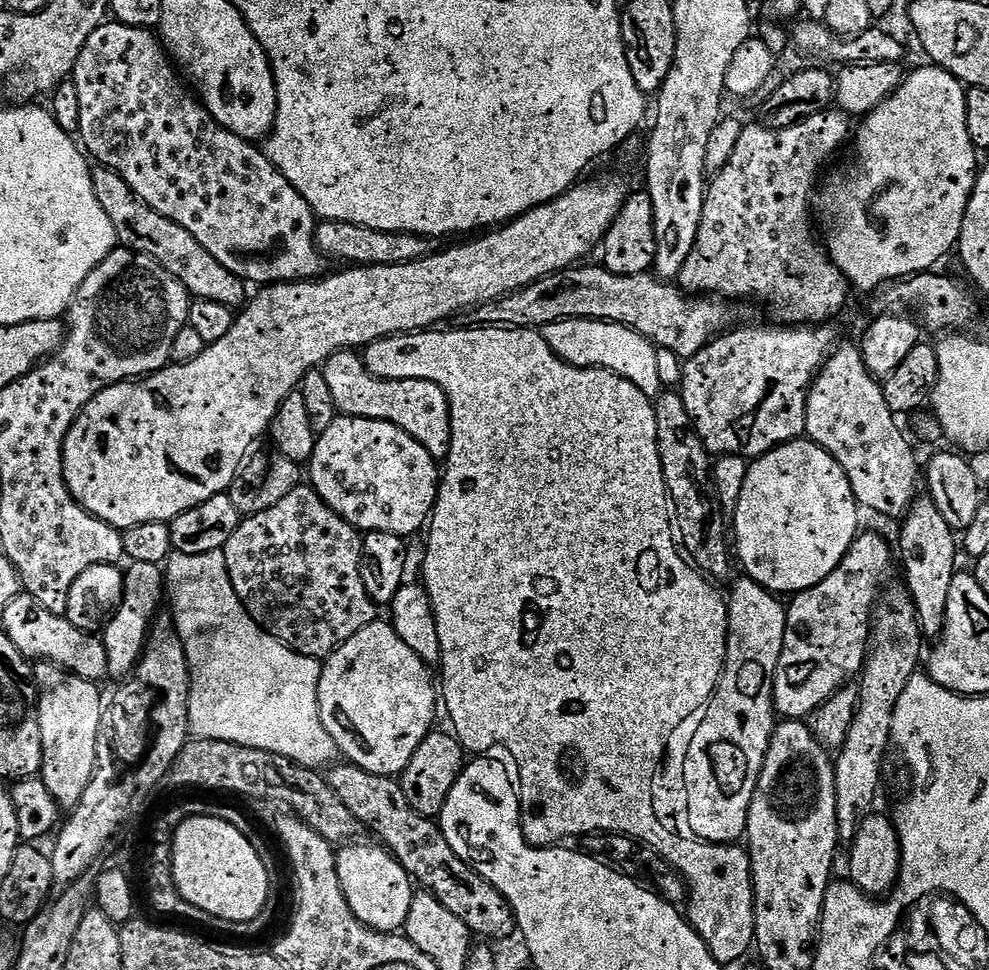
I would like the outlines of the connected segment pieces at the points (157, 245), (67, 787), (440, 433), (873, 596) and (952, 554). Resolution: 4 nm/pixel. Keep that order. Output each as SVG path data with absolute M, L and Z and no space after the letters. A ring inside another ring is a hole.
M103 166L97 167L92 173L92 181L100 208L106 210L109 225L116 231L116 239L123 247L157 260L171 276L182 282L189 297L222 302L222 306L233 310L239 309L247 301L248 286L245 281L230 274L230 270L226 270L226 266L222 266L222 262L214 258L214 254L206 254L194 234L182 230L178 222L158 214L158 210L154 210L144 201L137 200L128 183L117 172Z
M37 663L34 679L38 689L38 726L42 730L42 766L38 779L46 782L46 790L54 794L54 802L61 810L71 810L78 806L78 802L82 802L82 794L86 794L86 786L90 786L96 769L98 726L102 722L106 700L105 697L100 697L100 692L96 689L99 687L93 681L78 678L72 672L65 672L57 664Z
M352 350L334 353L322 365L322 371L326 383L330 386L330 394L334 397L334 406L339 415L390 422L406 434L410 434L410 438L417 440L437 462L447 461L452 441L452 415L446 394L437 384L429 380L380 380L364 365L363 359Z
M861 531L856 537L856 541L850 546L850 550L846 550L846 554L842 558L842 562L830 574L826 574L826 578L822 578L822 582L818 582L812 588L807 588L804 592L797 592L791 597L792 605L787 605L787 616L785 626L785 642L784 649L781 652L781 660L777 664L776 676L773 678L773 702L775 704L775 711L779 713L784 720L799 720L803 721L805 718L811 717L813 712L817 712L829 700L834 693L840 688L845 687L851 678L859 677L864 670L865 661L868 658L870 651L870 641L872 639L872 629L874 627L874 613L876 611L877 603L882 595L882 587L880 583L884 580L884 575L888 572L888 567L891 566L893 560L894 564L894 548L887 544L882 537L876 532Z
M927 494L917 495L901 524L904 525L900 528L898 560L899 563L900 560L904 563L903 583L916 607L916 621L920 624L921 633L936 642L944 635L946 602L950 602L950 586L958 571L958 536L946 522L946 518L942 518L938 506L934 506L931 496Z

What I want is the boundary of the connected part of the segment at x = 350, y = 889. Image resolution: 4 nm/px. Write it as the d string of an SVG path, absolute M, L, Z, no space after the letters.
M353 842L341 847L336 853L338 878L346 894L350 910L367 928L376 932L396 934L410 914L410 902L414 895L414 881L401 864L392 857L392 853L375 843Z

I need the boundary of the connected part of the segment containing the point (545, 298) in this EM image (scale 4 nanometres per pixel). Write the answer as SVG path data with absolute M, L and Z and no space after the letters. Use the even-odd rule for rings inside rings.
M573 266L534 282L530 286L511 292L500 300L491 300L471 309L471 323L481 328L535 328L542 330L563 320L606 320L610 324L621 324L642 334L657 348L672 350L682 361L698 354L709 342L715 340L729 327L732 308L724 298L697 298L681 290L675 283L660 279L655 274L643 272L637 276L619 276L608 272L603 266L584 268Z

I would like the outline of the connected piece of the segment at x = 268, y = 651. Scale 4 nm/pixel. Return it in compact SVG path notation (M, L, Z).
M223 551L210 554L176 552L169 556L166 584L170 589L170 600L172 596L170 612L192 672L192 689L188 695L189 733L201 740L225 740L247 748L282 754L307 768L327 769L337 759L338 753L334 738L330 738L330 734L326 734L326 726L322 726L318 706L321 661L298 654L256 625L254 618L244 611L244 603L230 582Z

